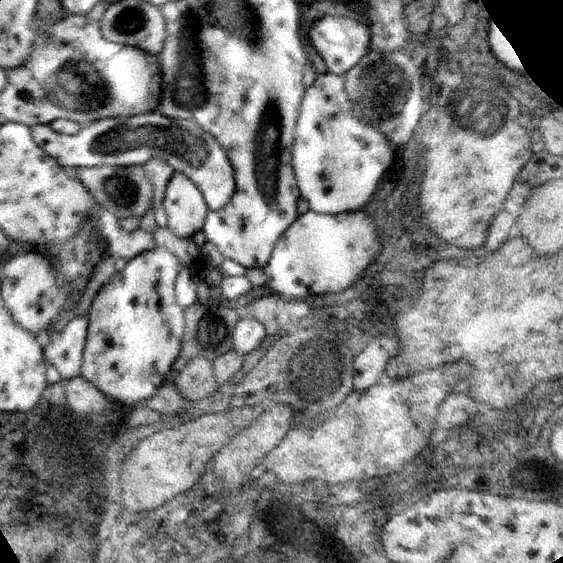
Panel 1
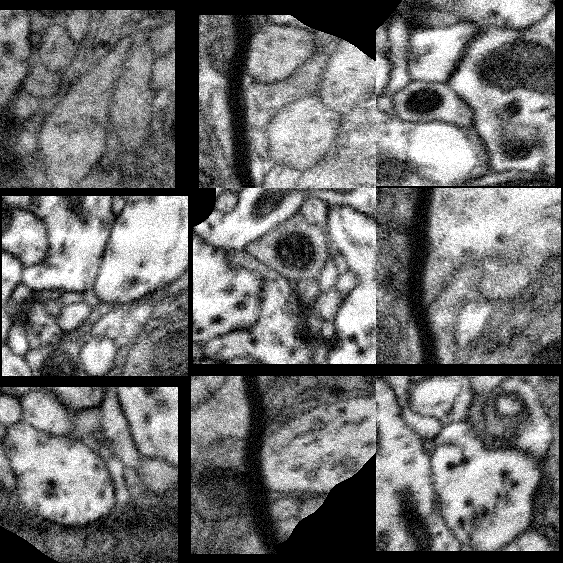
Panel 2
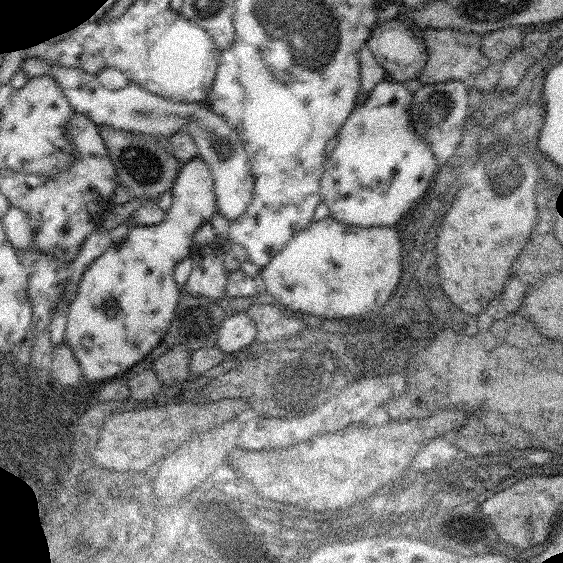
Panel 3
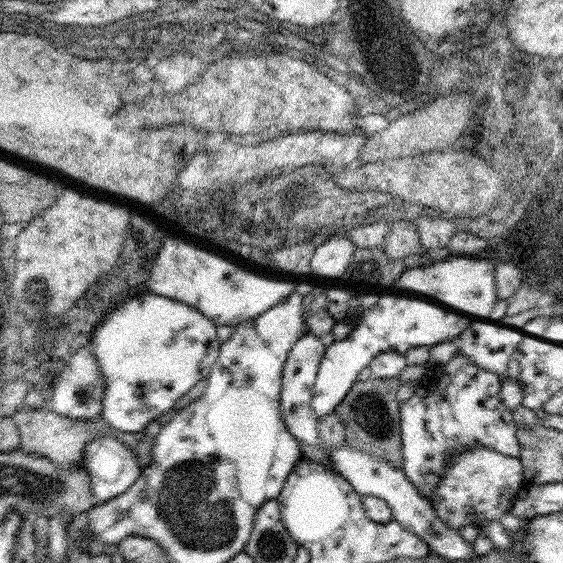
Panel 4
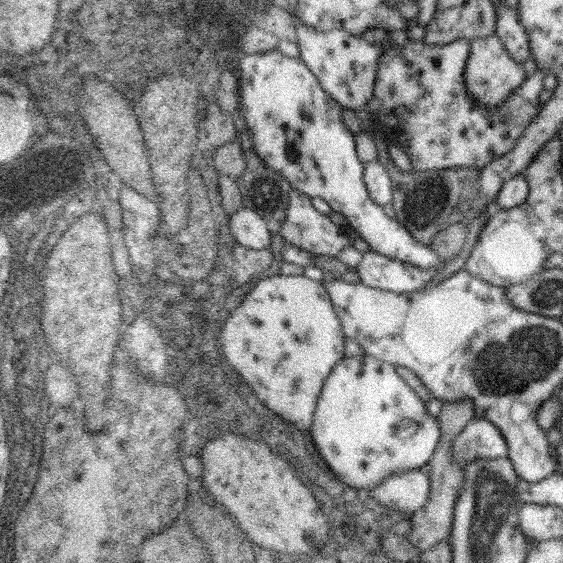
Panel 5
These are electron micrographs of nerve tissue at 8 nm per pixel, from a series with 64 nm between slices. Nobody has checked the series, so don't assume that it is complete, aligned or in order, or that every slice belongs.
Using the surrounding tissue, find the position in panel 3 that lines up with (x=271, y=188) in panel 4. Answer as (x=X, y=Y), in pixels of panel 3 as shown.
(x=321, y=389)

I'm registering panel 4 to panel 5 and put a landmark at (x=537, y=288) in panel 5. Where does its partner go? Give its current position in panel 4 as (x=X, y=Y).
(x=277, y=531)

